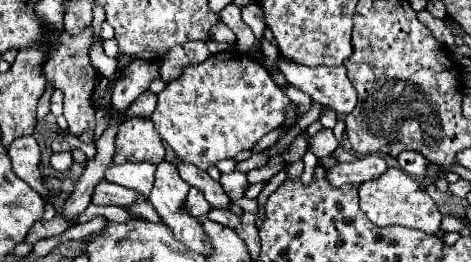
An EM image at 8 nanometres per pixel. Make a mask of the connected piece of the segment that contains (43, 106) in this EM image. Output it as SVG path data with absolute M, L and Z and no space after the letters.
M48 85L46 91L44 91L44 95L42 95L40 101L38 101L38 115L36 115L38 121L44 119L44 117L50 113L50 95L52 95L52 91L54 91L54 89Z

